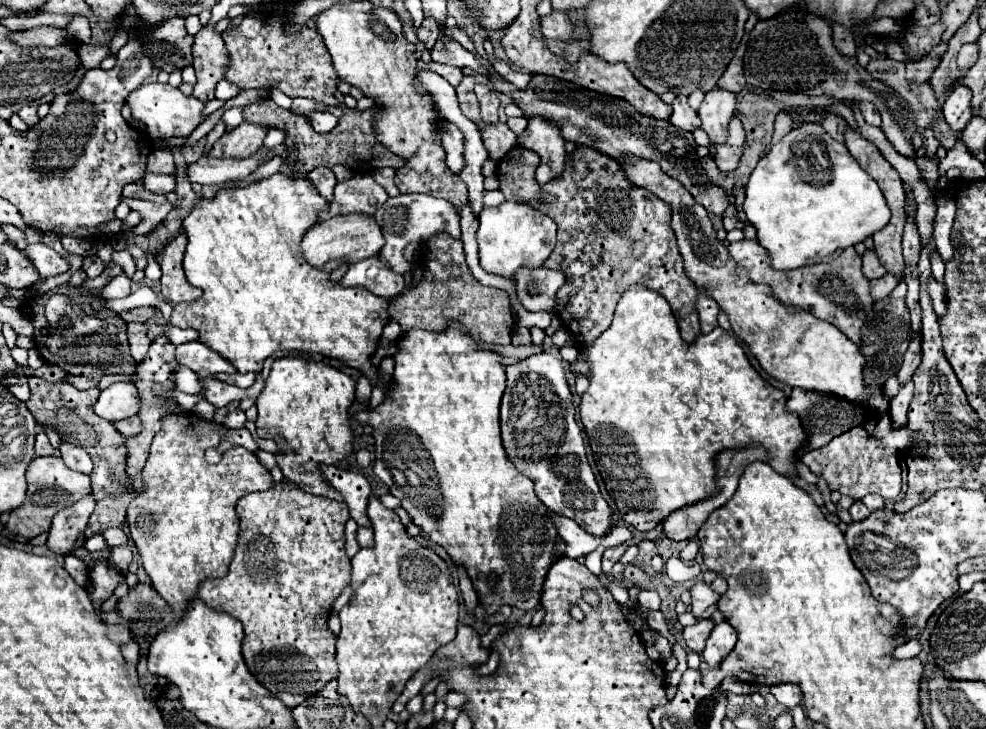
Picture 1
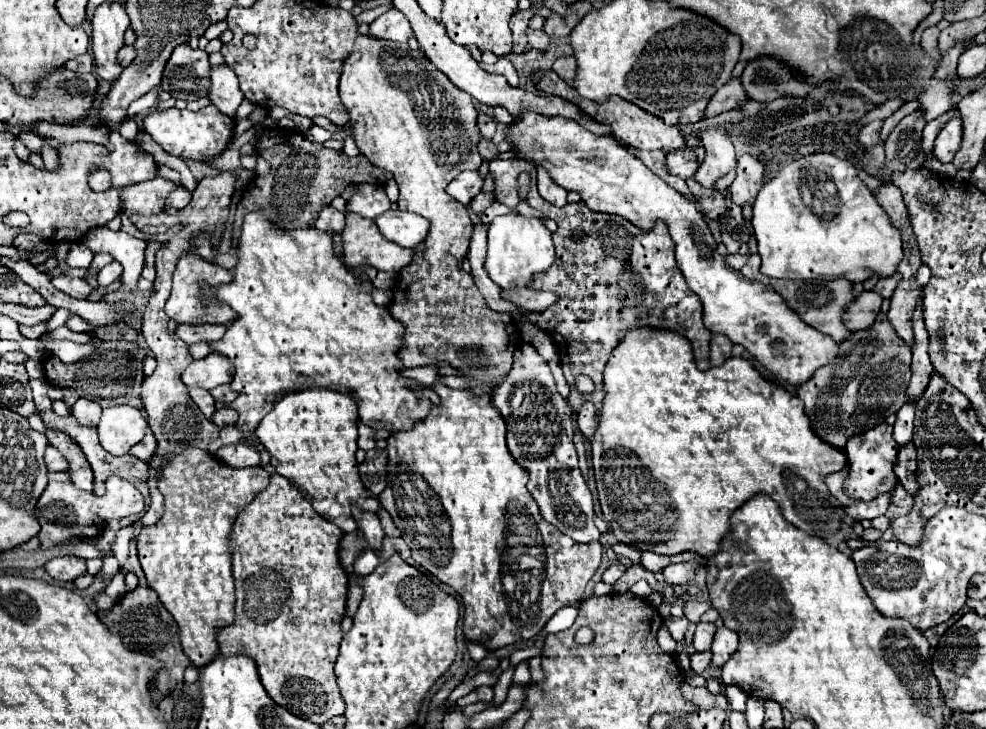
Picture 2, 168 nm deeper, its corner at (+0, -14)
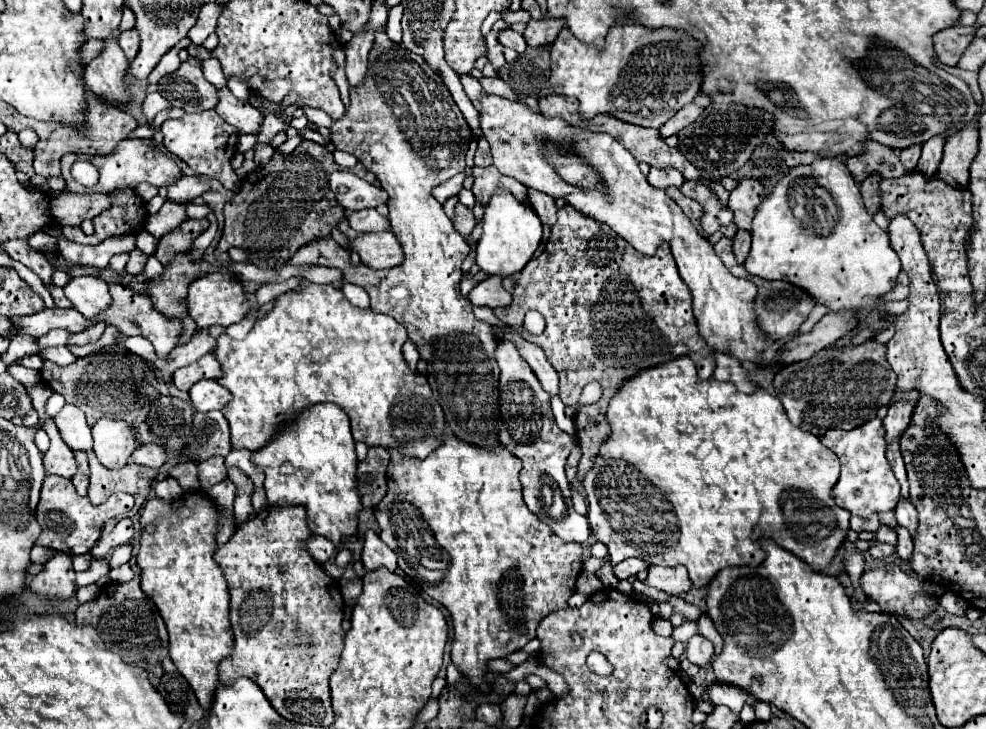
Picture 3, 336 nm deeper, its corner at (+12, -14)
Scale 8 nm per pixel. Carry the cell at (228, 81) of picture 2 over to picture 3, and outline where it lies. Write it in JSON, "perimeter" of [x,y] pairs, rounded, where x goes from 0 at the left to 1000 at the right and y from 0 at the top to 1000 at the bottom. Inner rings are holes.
{"perimeter":[[[231,121],[223,123],[223,140],[219,145],[219,154],[237,176],[241,176],[243,184],[262,184],[266,173],[266,154],[254,145],[252,140],[241,137]]]}

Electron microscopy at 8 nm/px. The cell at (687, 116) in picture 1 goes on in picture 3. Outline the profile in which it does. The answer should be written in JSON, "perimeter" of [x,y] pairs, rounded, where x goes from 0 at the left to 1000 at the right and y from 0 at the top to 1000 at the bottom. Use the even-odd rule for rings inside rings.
{"perimeter":[[[659,230],[659,239],[655,241],[657,250],[663,255],[663,258],[680,258],[680,255],[686,255],[690,258],[694,244],[688,233],[684,230]]]}

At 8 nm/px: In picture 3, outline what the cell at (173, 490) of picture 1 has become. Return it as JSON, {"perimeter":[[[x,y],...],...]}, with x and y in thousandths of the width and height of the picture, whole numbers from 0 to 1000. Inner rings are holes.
{"perimeter":[[[189,675],[176,691],[168,691],[160,683],[152,683],[142,711],[144,722],[152,716],[158,719],[158,730],[156,733],[146,730],[142,741],[142,752],[140,752],[140,776],[144,779],[144,809],[160,831],[162,845],[166,848],[166,856],[172,870],[172,903],[178,911],[181,922],[195,941],[207,974],[213,974],[213,957],[217,957],[217,947],[221,944],[221,908],[225,908],[225,903],[231,903],[233,894],[237,894],[235,889],[237,870],[235,870],[235,859],[231,850],[233,815],[231,815],[227,787],[215,765],[217,749],[219,749],[217,733],[219,733],[219,722],[223,711],[225,705],[219,702],[217,691],[201,675]]]}

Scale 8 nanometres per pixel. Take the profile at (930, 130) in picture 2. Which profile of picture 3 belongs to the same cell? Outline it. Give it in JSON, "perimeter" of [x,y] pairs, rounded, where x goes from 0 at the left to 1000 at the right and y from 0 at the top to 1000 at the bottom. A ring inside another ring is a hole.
{"perimeter":[[[933,200],[919,203],[917,209],[913,209],[913,222],[915,222],[915,228],[917,228],[919,236],[927,236],[929,233],[931,217],[933,217]]]}

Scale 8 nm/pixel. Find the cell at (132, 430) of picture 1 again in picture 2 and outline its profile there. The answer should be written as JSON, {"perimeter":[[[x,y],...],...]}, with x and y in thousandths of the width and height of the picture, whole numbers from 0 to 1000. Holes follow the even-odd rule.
{"perimeter":[[[150,593],[150,595],[144,601],[144,606],[136,609],[136,612],[132,615],[132,623],[138,626],[138,628],[142,628],[142,631],[146,631],[146,634],[150,634],[150,631],[154,628],[156,617],[158,617],[158,601],[156,601],[154,593]]]}

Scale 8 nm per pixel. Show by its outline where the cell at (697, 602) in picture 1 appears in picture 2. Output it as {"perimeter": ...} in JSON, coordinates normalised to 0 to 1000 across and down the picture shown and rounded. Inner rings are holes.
{"perimeter":[[[708,853],[706,867],[704,867],[704,889],[708,894],[720,892],[720,883],[724,878],[724,867],[726,867],[726,859],[722,853]]]}

